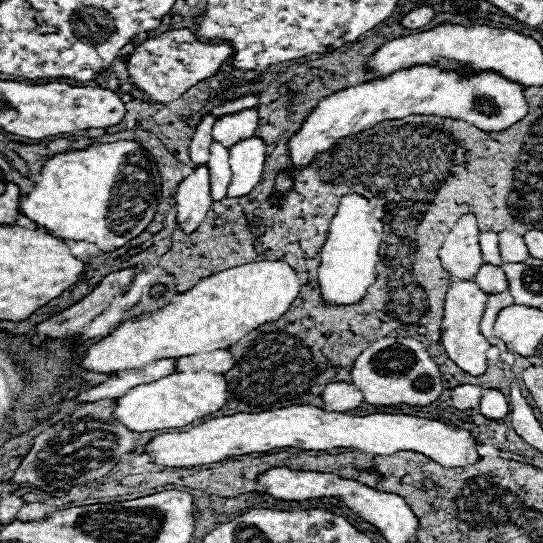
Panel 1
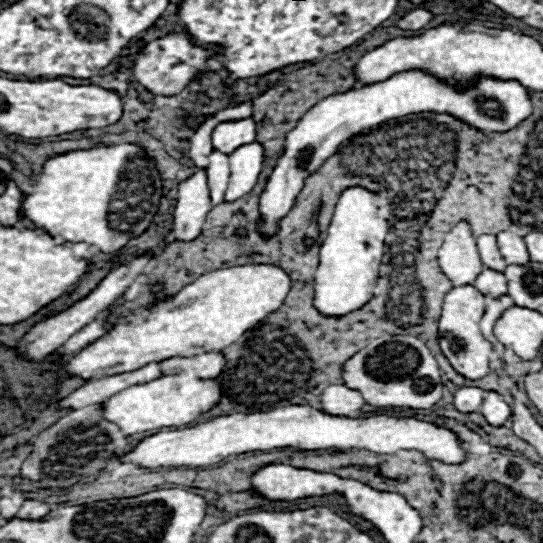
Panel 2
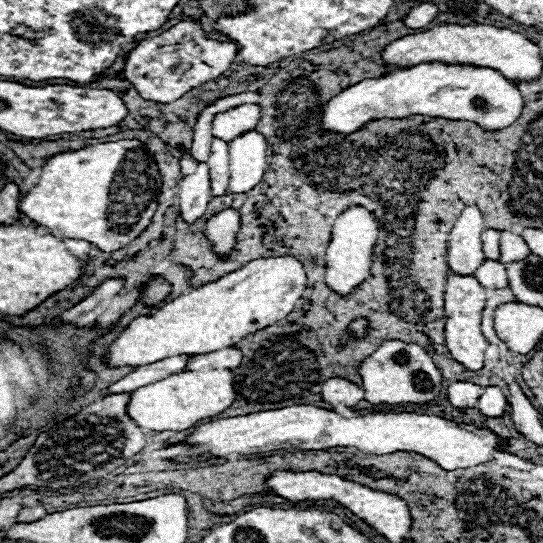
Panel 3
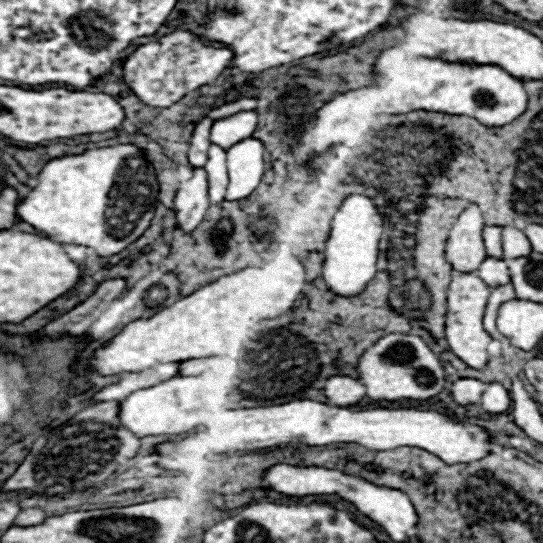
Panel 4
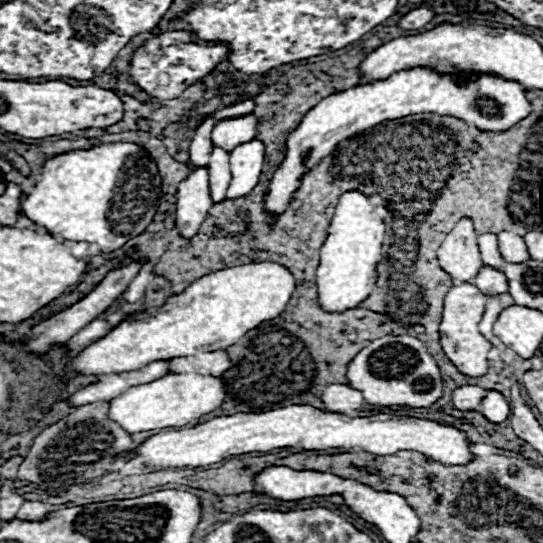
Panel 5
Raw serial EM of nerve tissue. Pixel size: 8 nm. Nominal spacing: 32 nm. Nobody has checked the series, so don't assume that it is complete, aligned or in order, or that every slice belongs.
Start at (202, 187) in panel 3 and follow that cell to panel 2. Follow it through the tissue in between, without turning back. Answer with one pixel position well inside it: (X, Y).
(193, 206)

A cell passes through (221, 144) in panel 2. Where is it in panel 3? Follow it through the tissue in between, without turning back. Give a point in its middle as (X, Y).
(228, 125)

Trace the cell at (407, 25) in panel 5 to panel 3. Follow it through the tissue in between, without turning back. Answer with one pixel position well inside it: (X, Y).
(424, 14)

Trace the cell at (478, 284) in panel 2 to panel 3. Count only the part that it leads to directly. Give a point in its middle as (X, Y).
(493, 276)

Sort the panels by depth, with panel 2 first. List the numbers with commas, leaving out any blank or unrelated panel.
2, 5, 1, 4, 3

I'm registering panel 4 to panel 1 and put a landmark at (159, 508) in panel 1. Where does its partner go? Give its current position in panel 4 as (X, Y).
(158, 513)

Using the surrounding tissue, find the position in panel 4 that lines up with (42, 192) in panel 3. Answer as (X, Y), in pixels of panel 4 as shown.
(40, 197)

